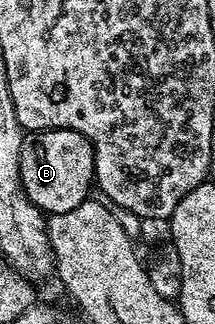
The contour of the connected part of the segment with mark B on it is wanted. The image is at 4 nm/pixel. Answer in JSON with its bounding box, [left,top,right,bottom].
[20,129,96,215]

